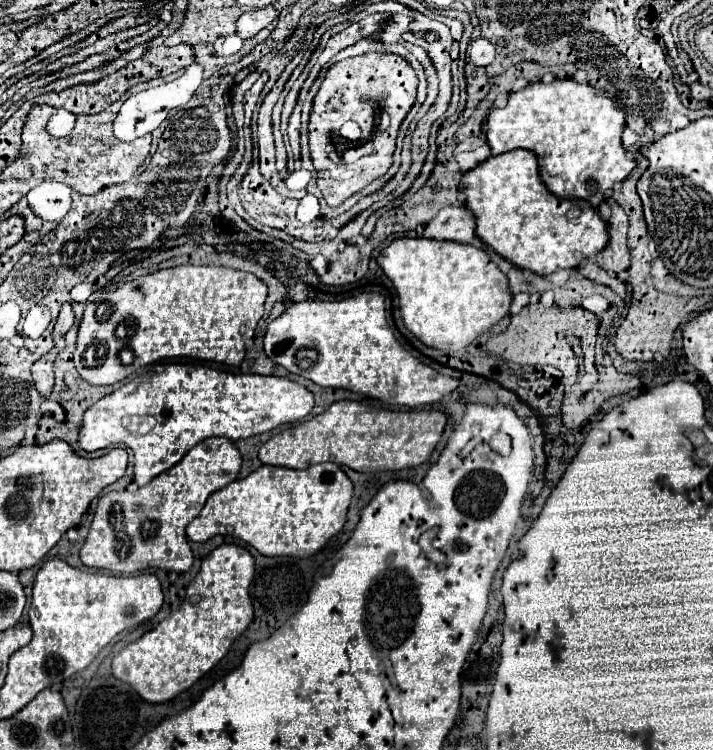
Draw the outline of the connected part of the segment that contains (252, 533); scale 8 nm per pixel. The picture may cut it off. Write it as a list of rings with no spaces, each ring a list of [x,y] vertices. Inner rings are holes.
[[[333,462],[307,470],[261,466],[247,478],[213,492],[199,516],[189,522],[187,536],[193,542],[207,542],[215,534],[223,534],[247,542],[263,556],[309,558],[343,528],[351,496],[351,480]]]

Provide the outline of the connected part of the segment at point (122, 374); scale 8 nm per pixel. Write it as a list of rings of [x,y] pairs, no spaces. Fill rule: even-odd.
[[[175,266],[165,268],[147,276],[139,276],[115,292],[109,292],[103,300],[87,302],[83,320],[79,326],[77,348],[73,352],[73,362],[79,376],[95,386],[115,384],[125,380],[129,374],[157,362],[161,358],[199,358],[199,360],[215,360],[229,366],[239,366],[245,358],[245,342],[253,338],[257,322],[263,316],[263,304],[267,298],[267,286],[253,274],[219,268],[219,266]],[[131,350],[133,362],[123,364],[121,352]]]

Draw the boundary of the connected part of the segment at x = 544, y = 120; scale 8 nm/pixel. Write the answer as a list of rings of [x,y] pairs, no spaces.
[[[573,78],[553,80],[551,84],[533,82],[511,92],[503,108],[491,108],[485,134],[493,154],[525,148],[537,154],[541,178],[559,198],[581,198],[599,206],[611,196],[615,182],[625,180],[635,162],[627,158],[621,146],[625,112],[591,84],[579,84]]]

